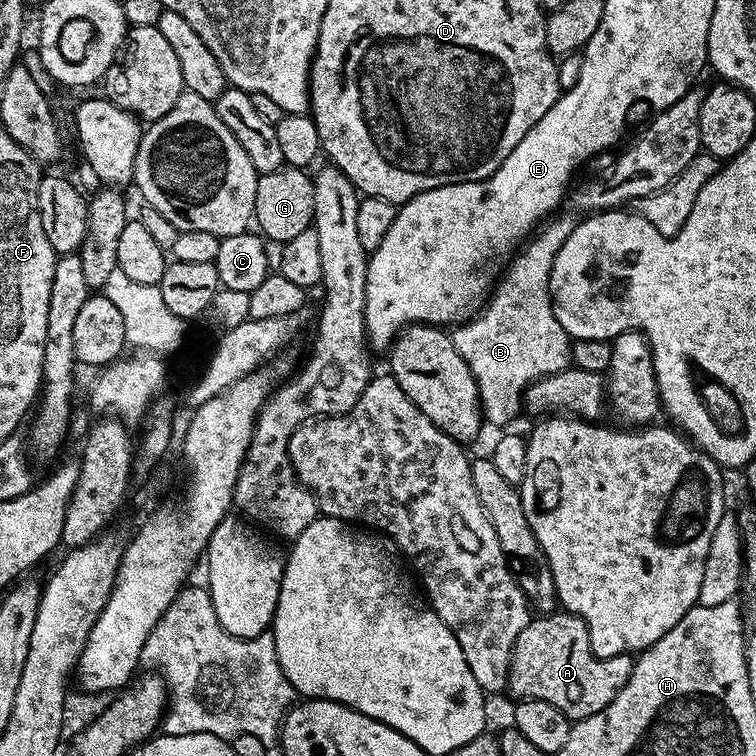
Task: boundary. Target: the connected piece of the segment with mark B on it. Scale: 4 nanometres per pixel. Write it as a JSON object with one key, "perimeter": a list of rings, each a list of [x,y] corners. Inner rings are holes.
{"perimeter":[[[572,212],[566,213],[565,216],[560,215],[555,215],[548,222],[550,224],[545,223],[511,257],[512,265],[505,270],[501,280],[499,277],[495,281],[484,307],[471,320],[451,329],[450,335],[458,354],[466,358],[466,366],[470,366],[470,374],[474,374],[474,382],[478,386],[480,395],[480,411],[487,423],[488,420],[492,424],[510,423],[516,415],[521,415],[524,392],[534,381],[540,380],[543,376],[564,372],[573,363],[574,341],[566,334],[566,330],[562,330],[562,322],[558,322],[554,314],[552,296],[548,292],[550,270],[554,270],[554,258],[558,258],[558,250],[562,250],[562,242],[566,242],[566,238],[574,234],[578,223],[578,216]]]}

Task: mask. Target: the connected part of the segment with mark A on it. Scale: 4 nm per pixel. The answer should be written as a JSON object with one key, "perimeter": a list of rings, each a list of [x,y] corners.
{"perimeter":[[[563,610],[540,614],[529,619],[514,642],[507,691],[513,692],[517,701],[545,700],[550,706],[558,706],[569,720],[584,720],[590,714],[598,714],[616,694],[615,683],[596,684],[603,668],[606,668],[605,661],[592,652],[588,628],[582,618]]]}

